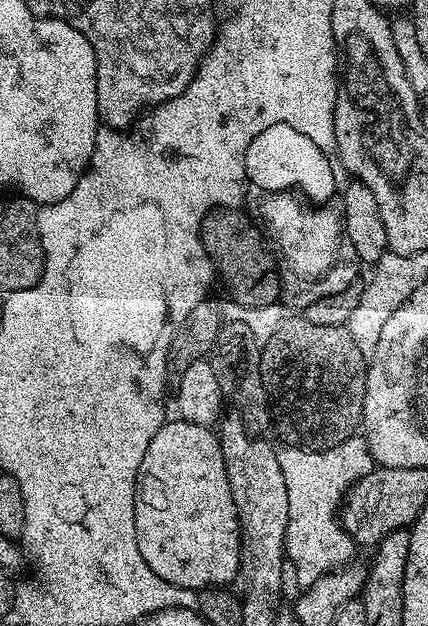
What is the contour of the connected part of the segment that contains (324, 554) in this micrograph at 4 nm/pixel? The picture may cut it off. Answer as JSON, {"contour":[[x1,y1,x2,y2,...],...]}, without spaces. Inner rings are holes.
{"contour":[[352,435,341,444,326,450,308,450,304,447,287,445,278,452,289,497,287,517,285,557,294,566,294,580,305,586,313,584,319,574,346,559,348,544,353,542,340,519,340,509,349,490,362,476,376,468,368,443,359,435],[328,544,346,544,332,546],[332,554,332,556,330,556]]}

